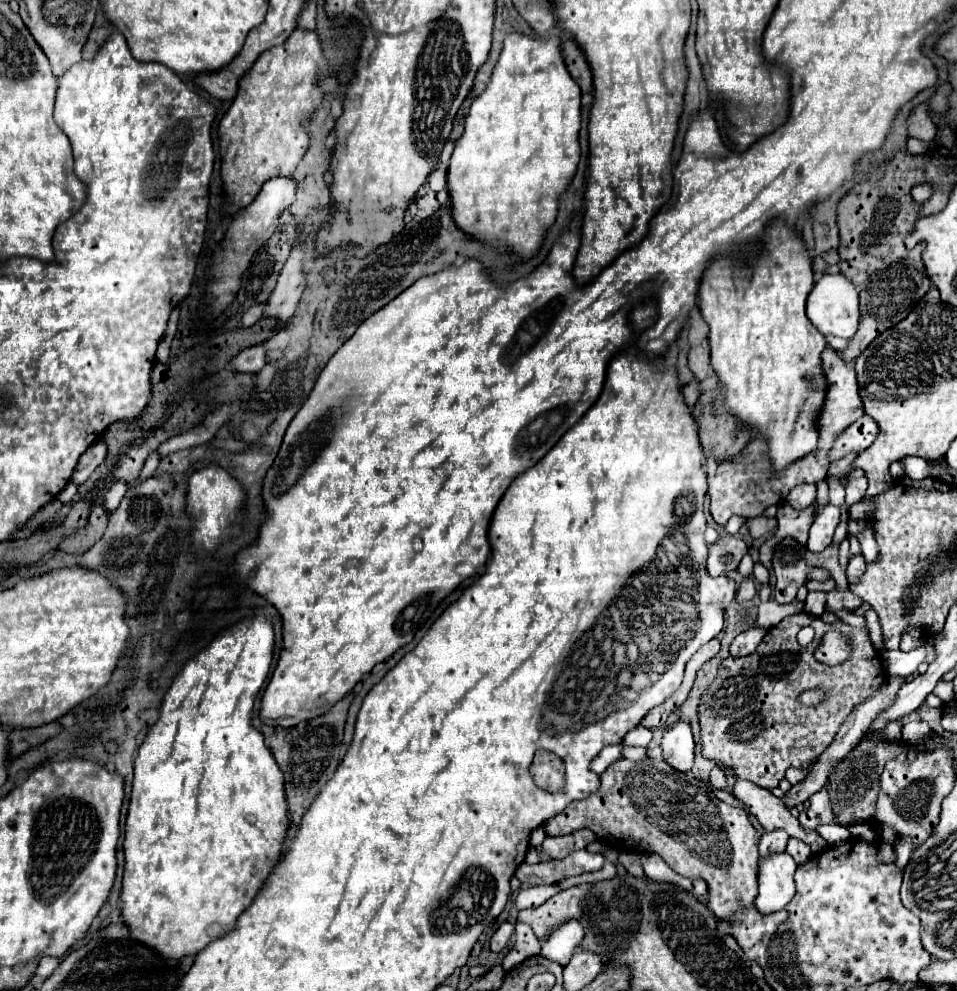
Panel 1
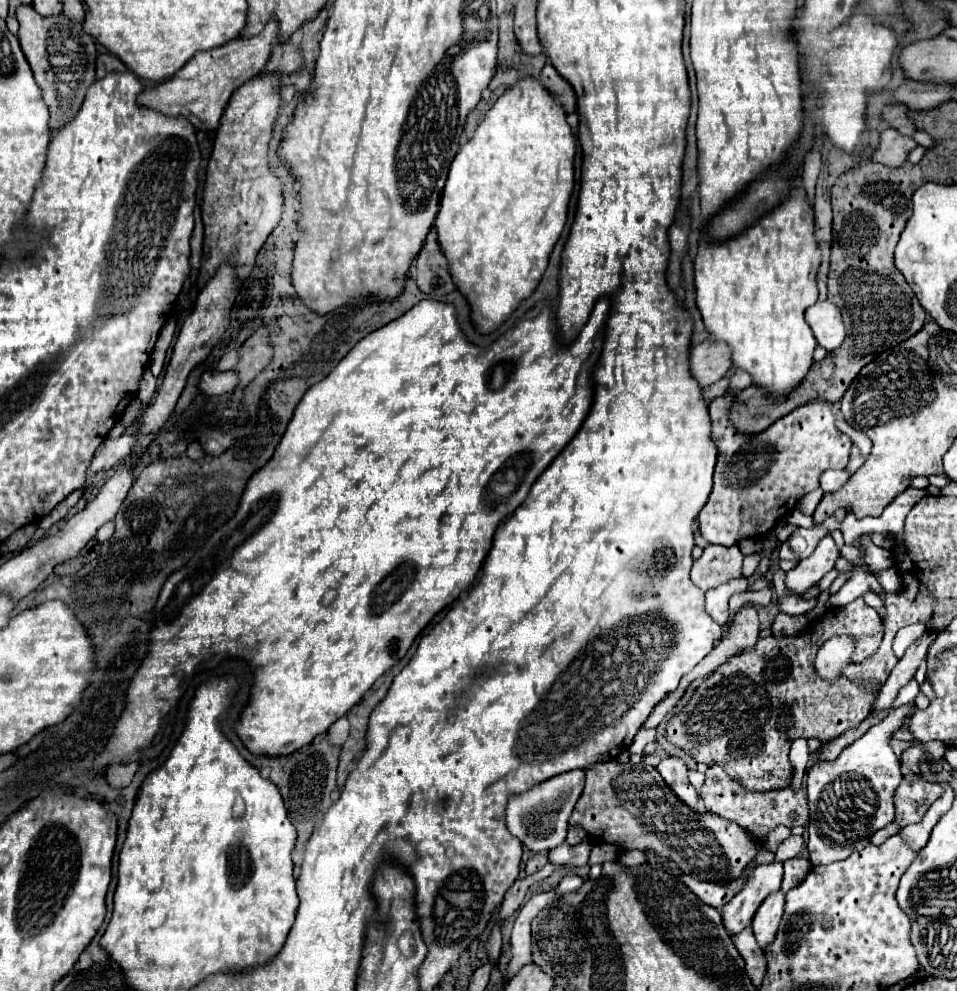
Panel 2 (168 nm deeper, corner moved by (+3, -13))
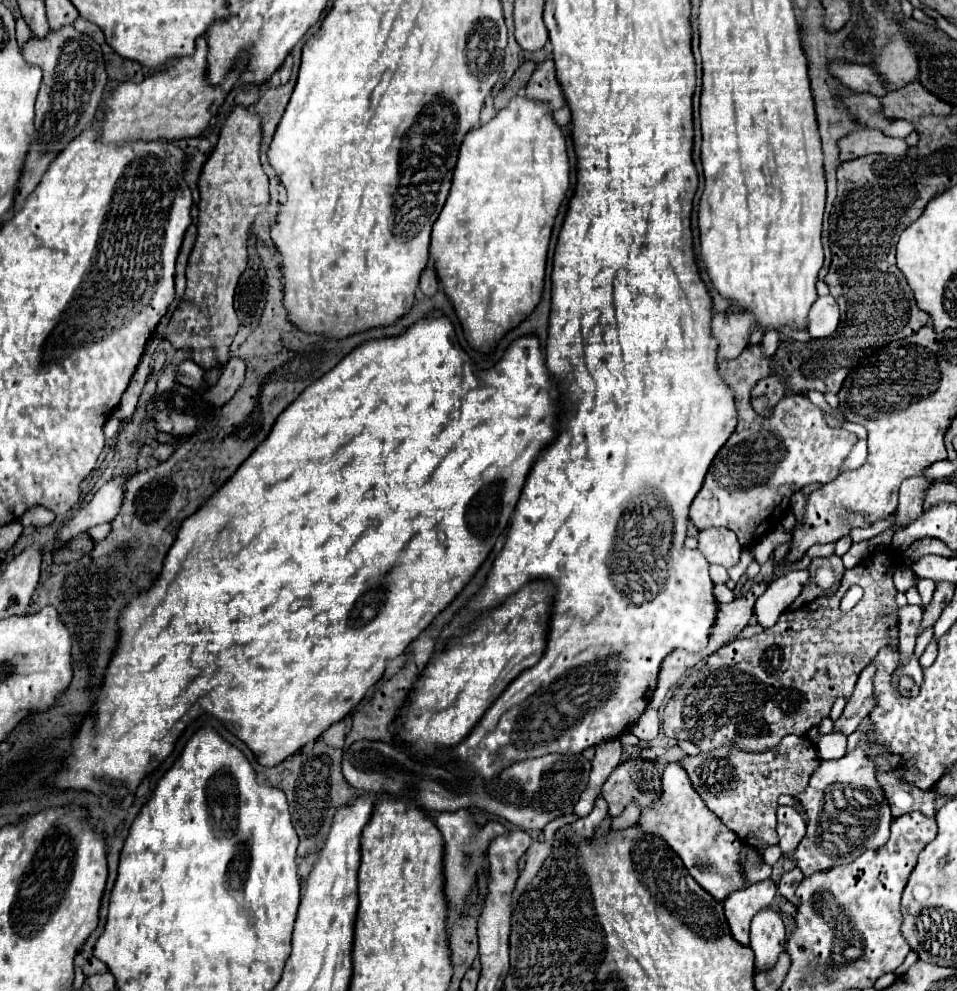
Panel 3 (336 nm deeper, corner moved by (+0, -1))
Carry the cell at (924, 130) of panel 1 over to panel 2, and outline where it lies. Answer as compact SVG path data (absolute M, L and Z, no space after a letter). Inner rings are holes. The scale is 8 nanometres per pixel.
M887 128L881 132L881 144L873 152L873 162L883 162L887 166L899 166L907 160L907 152L917 148L917 142L909 136L899 134L895 128Z

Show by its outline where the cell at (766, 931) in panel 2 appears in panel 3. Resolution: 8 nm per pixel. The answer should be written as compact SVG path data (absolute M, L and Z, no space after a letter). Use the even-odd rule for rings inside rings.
M766 908L752 920L750 948L754 950L754 972L774 968L778 956L784 952L786 928L782 916L774 908Z

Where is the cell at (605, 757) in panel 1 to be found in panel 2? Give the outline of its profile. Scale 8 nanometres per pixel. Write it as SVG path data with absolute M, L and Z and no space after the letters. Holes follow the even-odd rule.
M571 770L559 774L557 778L551 778L549 782L543 782L541 786L535 786L535 790L509 798L505 816L509 830L533 852L549 852L557 848L559 844L565 842L567 820L569 814L573 812L577 798L583 792L583 786L585 786L585 770Z

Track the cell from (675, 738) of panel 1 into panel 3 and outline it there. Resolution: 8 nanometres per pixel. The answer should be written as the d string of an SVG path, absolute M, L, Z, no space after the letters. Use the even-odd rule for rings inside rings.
M670 762L664 766L658 802L650 810L642 812L640 826L664 838L682 858L692 878L700 882L700 886L704 886L704 890L712 894L712 898L716 898L718 902L724 902L734 890L742 890L748 884L744 868L740 866L742 840L706 808L696 790L692 790L688 776L678 762Z

